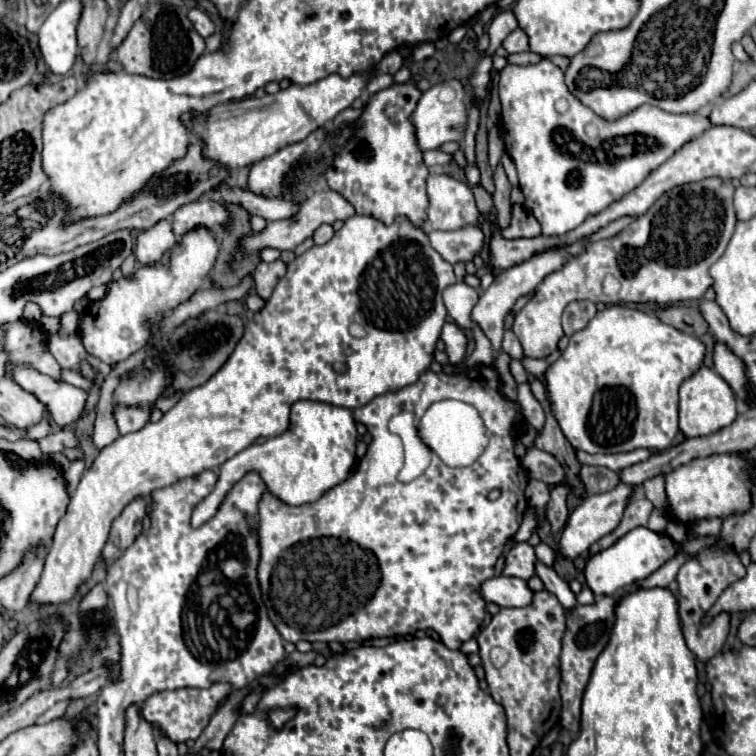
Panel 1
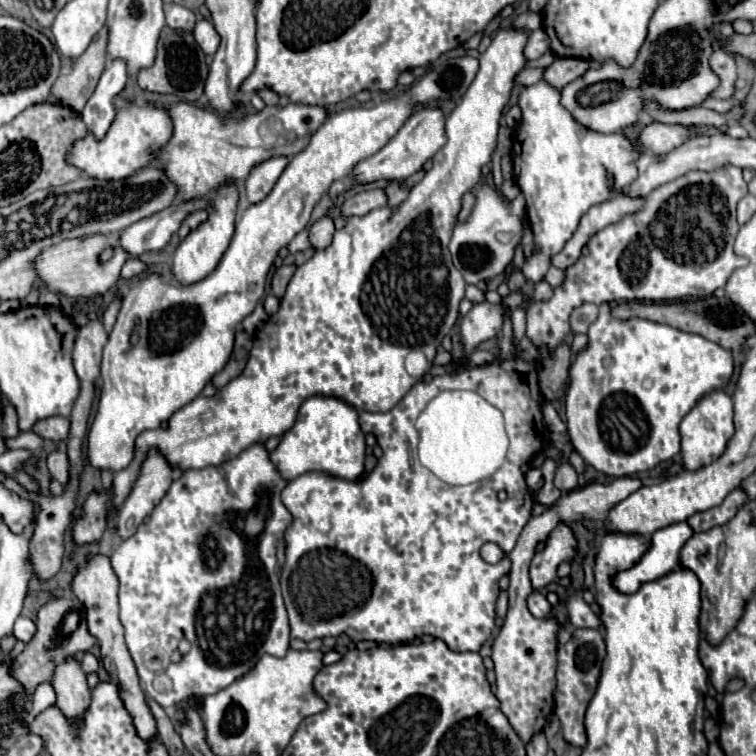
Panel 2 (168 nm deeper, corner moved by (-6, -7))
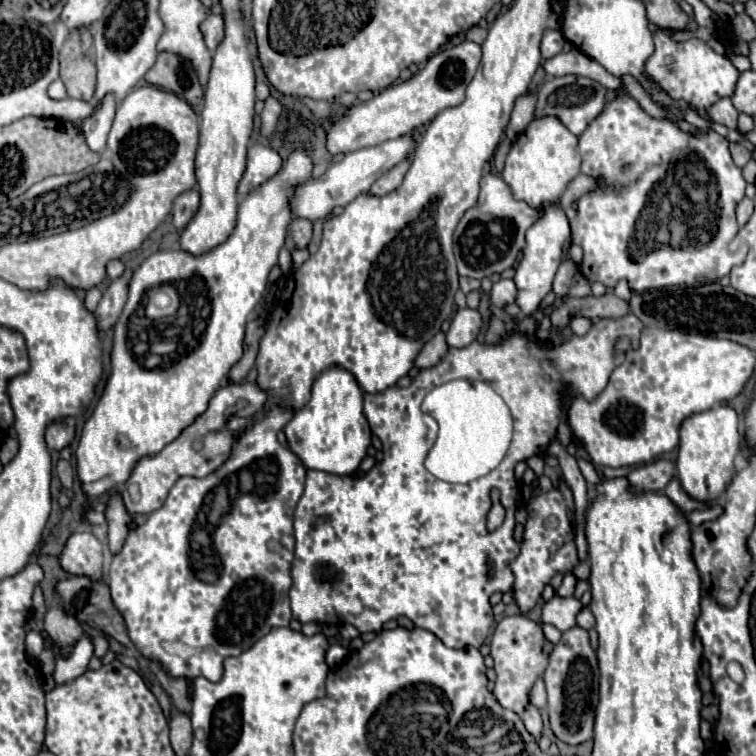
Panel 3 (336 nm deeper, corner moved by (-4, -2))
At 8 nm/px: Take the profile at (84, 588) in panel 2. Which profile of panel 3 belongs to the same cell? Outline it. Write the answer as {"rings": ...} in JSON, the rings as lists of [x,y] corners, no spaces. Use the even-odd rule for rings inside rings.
{"rings":[[[74,532],[60,554],[60,566],[72,576],[90,576],[100,580],[104,576],[104,552],[102,544],[92,532]]]}

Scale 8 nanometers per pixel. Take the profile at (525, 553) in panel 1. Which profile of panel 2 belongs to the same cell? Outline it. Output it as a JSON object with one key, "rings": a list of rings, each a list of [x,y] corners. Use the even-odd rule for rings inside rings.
{"rings":[[[558,525],[546,541],[544,551],[536,553],[530,563],[530,581],[536,591],[556,579],[556,567],[574,557],[574,547],[576,539],[572,529],[568,525]]]}

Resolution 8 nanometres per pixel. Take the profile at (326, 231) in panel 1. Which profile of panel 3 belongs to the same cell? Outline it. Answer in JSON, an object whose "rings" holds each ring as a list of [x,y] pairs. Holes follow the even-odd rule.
{"rings":[[[294,218],[288,226],[288,236],[292,238],[294,246],[300,250],[300,248],[306,248],[310,238],[312,238],[312,224],[304,218]]]}

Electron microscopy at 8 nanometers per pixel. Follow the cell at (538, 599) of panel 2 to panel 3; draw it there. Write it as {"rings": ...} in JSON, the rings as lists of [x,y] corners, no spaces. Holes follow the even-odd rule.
{"rings":[[[554,596],[542,608],[542,622],[556,626],[560,632],[566,632],[576,626],[576,614],[584,608],[584,604],[576,598]]]}

